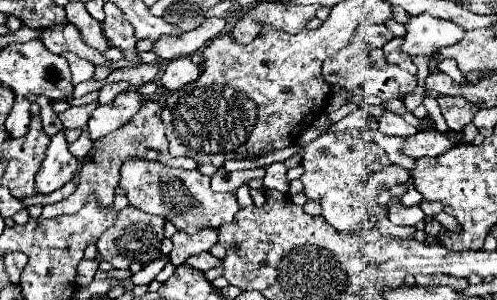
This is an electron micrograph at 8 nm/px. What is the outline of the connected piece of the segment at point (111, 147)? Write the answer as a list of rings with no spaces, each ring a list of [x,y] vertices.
[[[143,99],[141,103],[141,109],[135,113],[135,117],[131,121],[127,121],[125,125],[121,125],[117,131],[101,137],[95,141],[93,149],[89,151],[89,155],[83,159],[83,165],[81,165],[81,171],[79,171],[79,185],[77,185],[77,191],[67,197],[65,201],[61,203],[55,203],[55,205],[47,205],[43,209],[43,215],[47,219],[51,217],[57,217],[57,215],[67,215],[67,213],[77,213],[77,209],[81,205],[85,205],[89,193],[97,193],[97,199],[101,201],[101,205],[109,207],[113,205],[113,189],[117,185],[117,171],[121,169],[121,165],[131,159],[131,157],[139,157],[139,159],[149,159],[149,161],[161,161],[165,165],[174,168],[182,168],[185,170],[193,170],[198,165],[189,157],[173,158],[169,155],[169,145],[167,145],[167,139],[165,139],[165,131],[163,131],[163,125],[161,125],[161,105],[157,101],[147,101]]]

